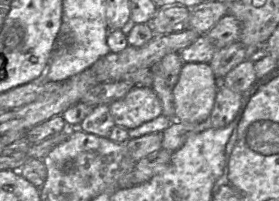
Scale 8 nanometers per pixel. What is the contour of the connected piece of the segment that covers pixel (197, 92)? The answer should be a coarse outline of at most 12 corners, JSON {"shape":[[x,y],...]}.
{"shape":[[184,63],[172,89],[174,119],[202,123],[217,80],[209,63]]}

